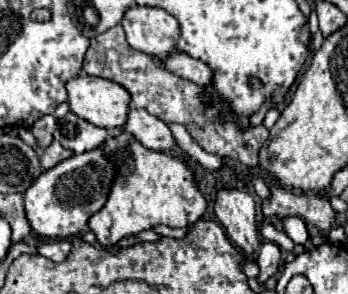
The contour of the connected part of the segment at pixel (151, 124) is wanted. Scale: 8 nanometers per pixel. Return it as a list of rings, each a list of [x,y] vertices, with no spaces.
[[[130,110],[122,130],[136,136],[150,150],[172,150],[176,146],[168,124],[146,110]]]

